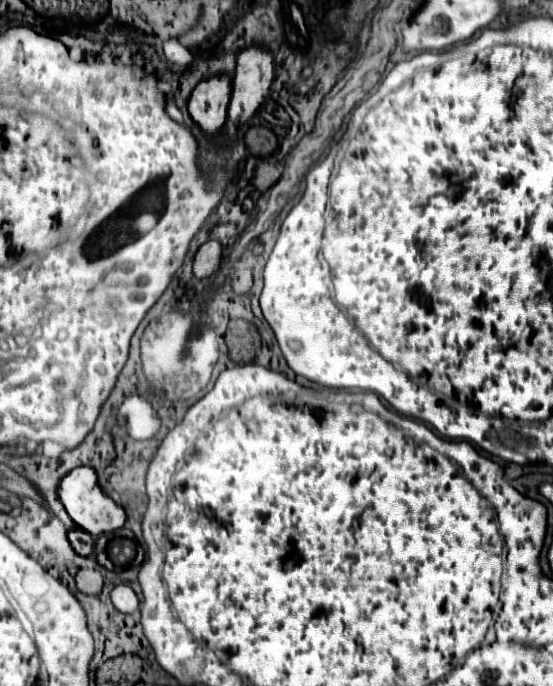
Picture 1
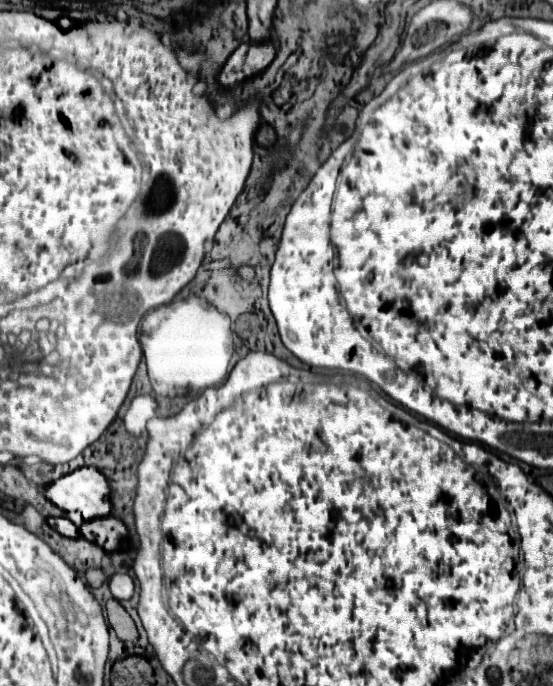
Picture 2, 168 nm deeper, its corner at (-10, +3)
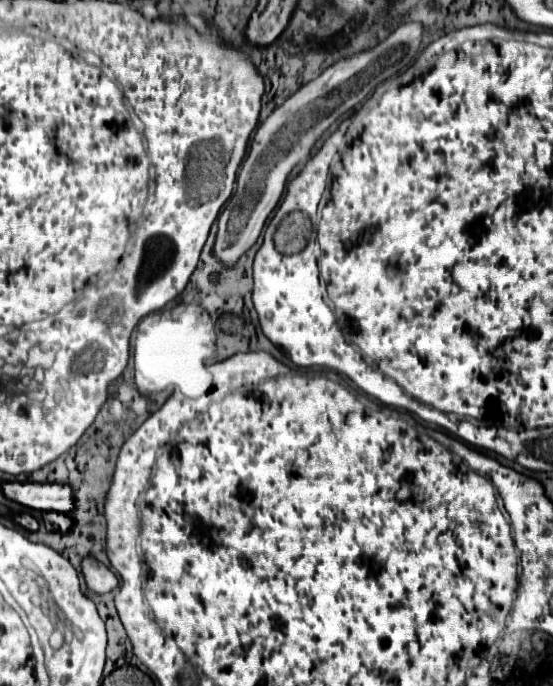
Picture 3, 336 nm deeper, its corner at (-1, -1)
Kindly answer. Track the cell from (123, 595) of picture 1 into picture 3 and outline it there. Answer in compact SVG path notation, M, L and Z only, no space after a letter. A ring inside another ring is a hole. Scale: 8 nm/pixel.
M83 558L83 576L85 576L89 590L97 594L113 592L119 586L117 576L107 566L97 562L95 558Z

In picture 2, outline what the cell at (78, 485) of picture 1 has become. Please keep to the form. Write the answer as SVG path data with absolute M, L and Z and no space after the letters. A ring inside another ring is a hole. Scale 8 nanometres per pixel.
M96 468L74 470L42 488L46 500L64 512L80 512L84 520L108 516L108 482Z

